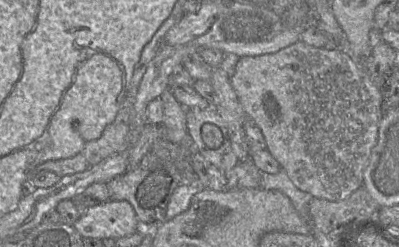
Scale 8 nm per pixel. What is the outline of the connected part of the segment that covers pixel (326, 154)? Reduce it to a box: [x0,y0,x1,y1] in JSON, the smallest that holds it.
[230,40,383,201]

